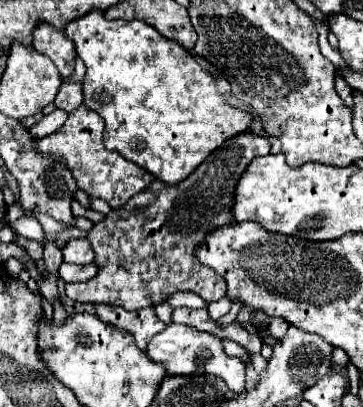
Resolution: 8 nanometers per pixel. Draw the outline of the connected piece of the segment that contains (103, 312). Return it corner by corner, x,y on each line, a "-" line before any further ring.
97,304
95,306
95,314
103,322
107,322
111,326
115,326
119,330
125,330
125,332
131,332
133,338
137,340
137,346
141,350
147,350
151,338
167,328
167,324
157,318
157,314
155,314
153,308
127,312
127,310
121,310
121,306

